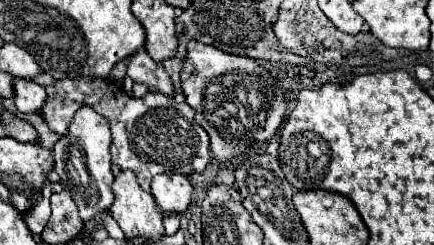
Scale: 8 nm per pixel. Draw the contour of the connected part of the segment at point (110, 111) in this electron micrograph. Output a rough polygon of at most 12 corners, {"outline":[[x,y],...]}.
{"outline":[[61,79],[41,111],[67,135],[81,103],[111,127],[111,159],[145,191],[161,173],[203,173],[209,137],[187,103]]}

